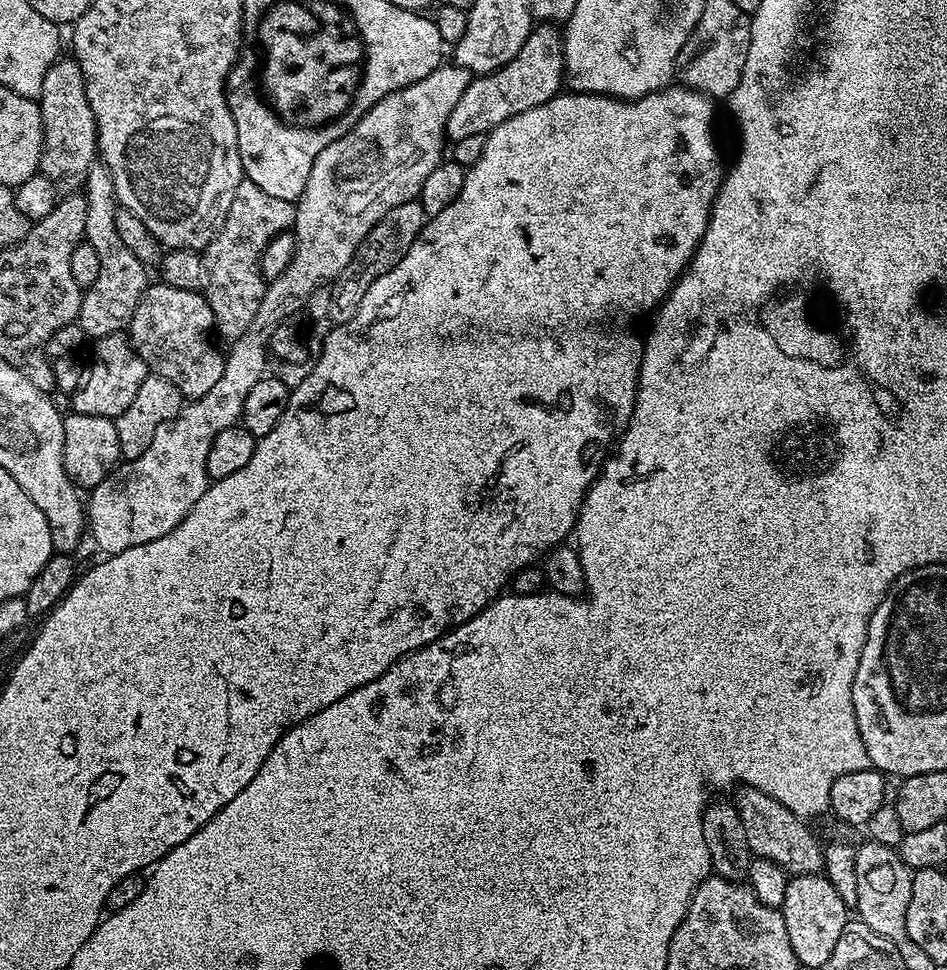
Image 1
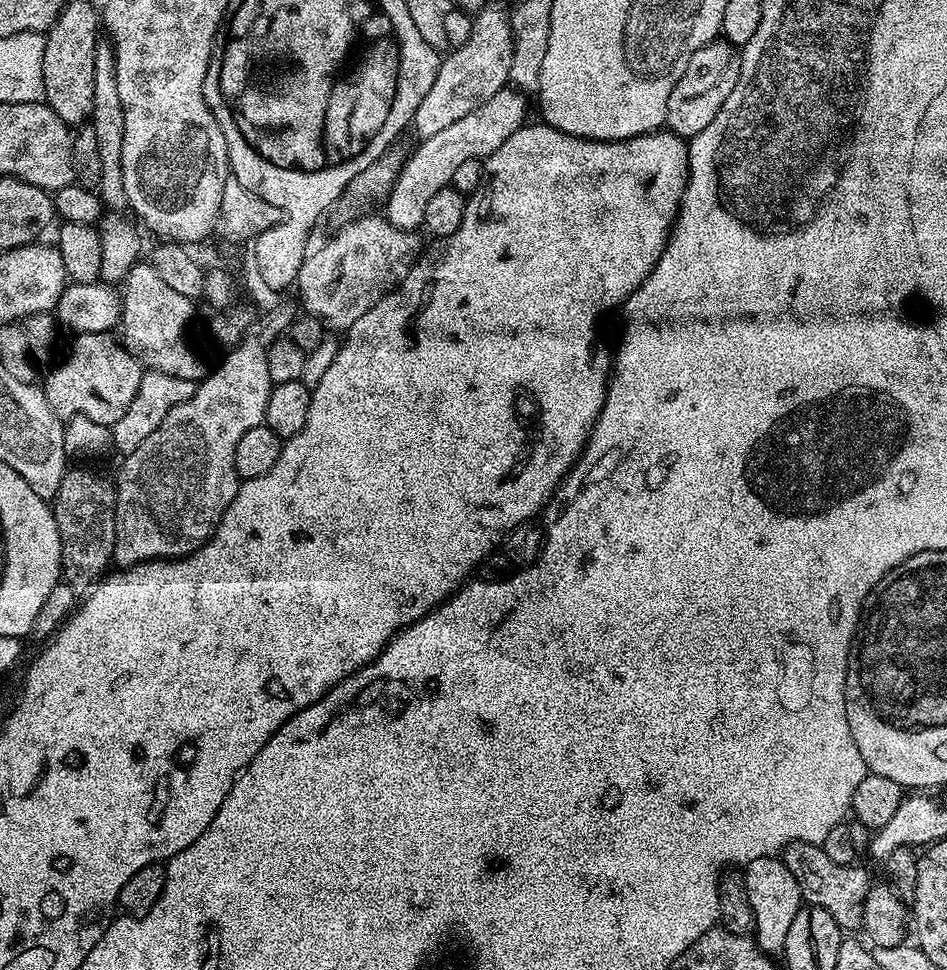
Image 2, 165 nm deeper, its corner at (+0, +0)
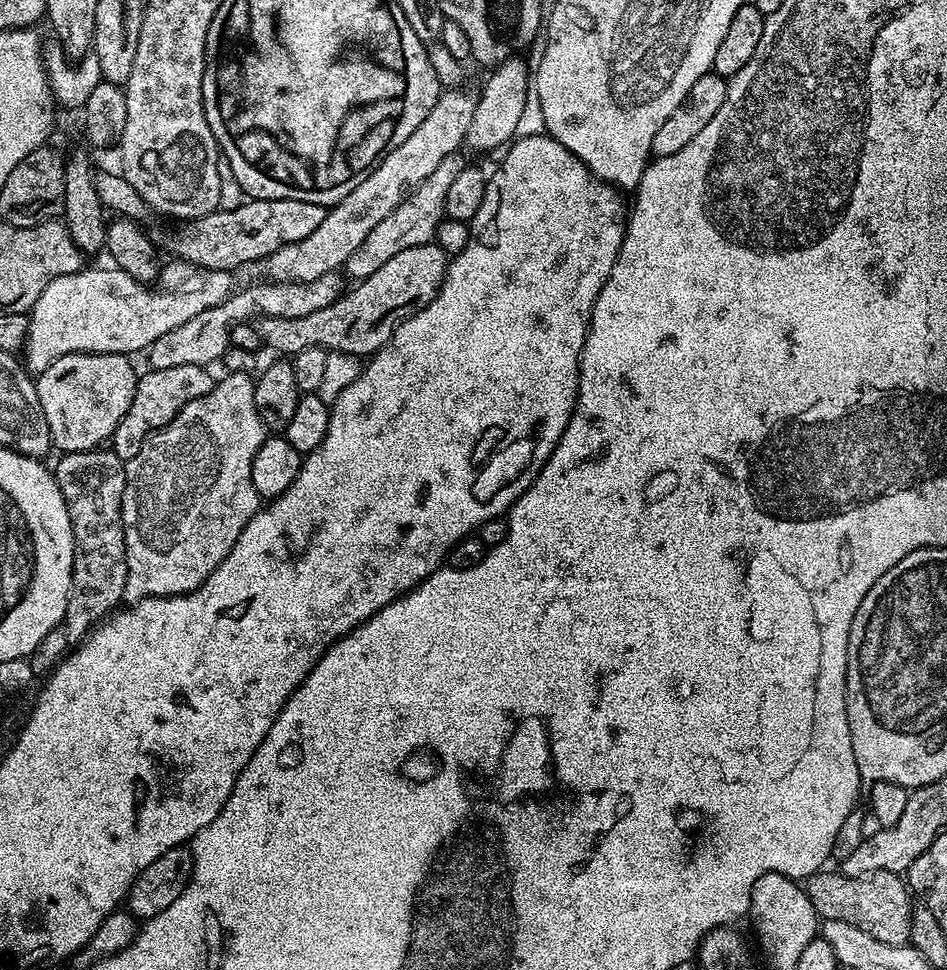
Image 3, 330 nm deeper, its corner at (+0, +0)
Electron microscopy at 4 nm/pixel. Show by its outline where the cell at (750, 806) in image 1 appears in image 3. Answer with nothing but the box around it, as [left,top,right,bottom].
[806,870,914,946]

